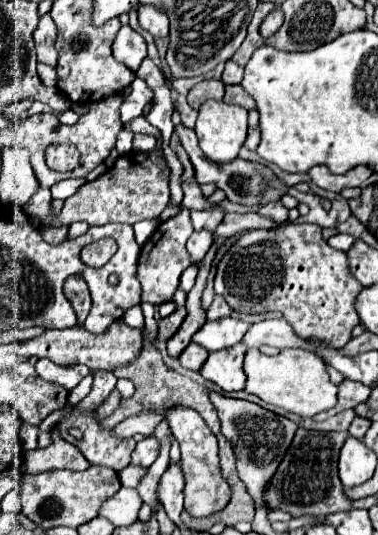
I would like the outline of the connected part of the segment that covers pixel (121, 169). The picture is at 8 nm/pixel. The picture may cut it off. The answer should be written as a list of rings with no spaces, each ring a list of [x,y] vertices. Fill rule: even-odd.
[[[161,151],[129,153],[117,159],[117,165],[103,173],[99,179],[85,183],[79,191],[65,199],[59,217],[53,225],[71,225],[75,221],[87,221],[89,225],[107,223],[137,223],[143,219],[155,219],[169,203],[169,167]]]

